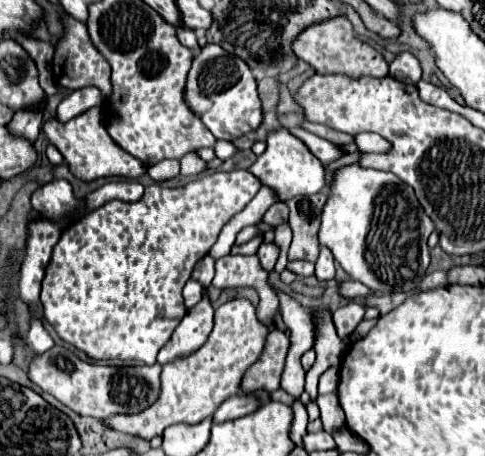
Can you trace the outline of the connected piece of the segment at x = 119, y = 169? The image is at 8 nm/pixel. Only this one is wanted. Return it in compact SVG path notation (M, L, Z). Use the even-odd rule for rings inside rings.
M99 106L69 120L67 124L61 124L57 118L53 118L51 122L43 124L43 130L47 138L51 140L51 144L63 154L65 162L69 164L69 170L73 172L77 180L91 182L91 180L107 178L107 176L139 178L141 174L145 174L145 166L135 156L121 152L121 148L117 148L117 144L109 140L109 134L105 132L105 126L103 126L103 112Z

